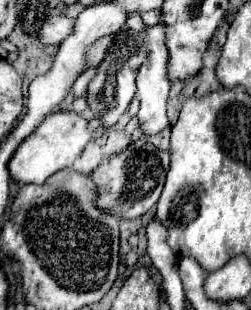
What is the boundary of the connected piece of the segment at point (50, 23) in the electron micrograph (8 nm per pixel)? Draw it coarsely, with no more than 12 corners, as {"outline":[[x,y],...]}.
{"outline":[[53,16],[39,30],[43,44],[61,44],[75,20]]}

